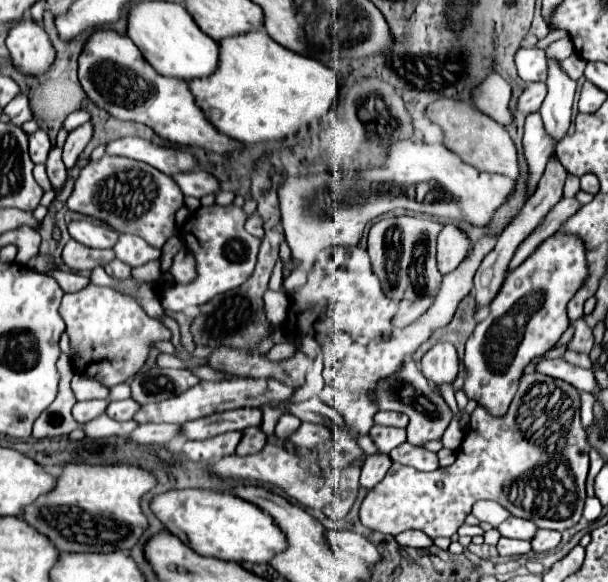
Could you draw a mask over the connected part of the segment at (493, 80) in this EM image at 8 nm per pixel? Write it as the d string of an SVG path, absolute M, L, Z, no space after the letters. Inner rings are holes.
M489 74L487 80L473 88L471 100L477 110L491 116L495 122L503 126L511 122L511 86L499 74Z

